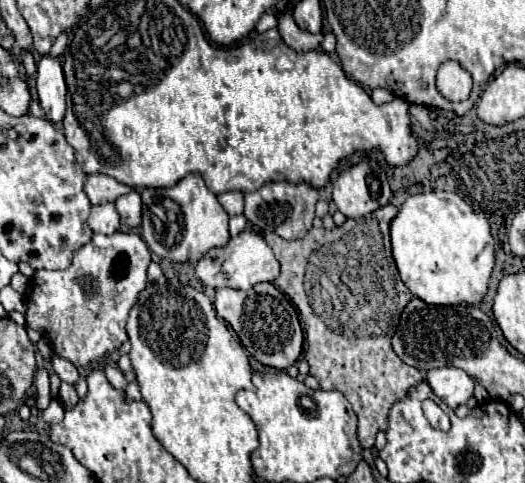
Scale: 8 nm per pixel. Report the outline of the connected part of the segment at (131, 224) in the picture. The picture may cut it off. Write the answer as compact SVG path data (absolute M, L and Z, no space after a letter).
M136 190L126 196L120 196L116 200L116 210L128 228L138 228L142 224L142 200Z

